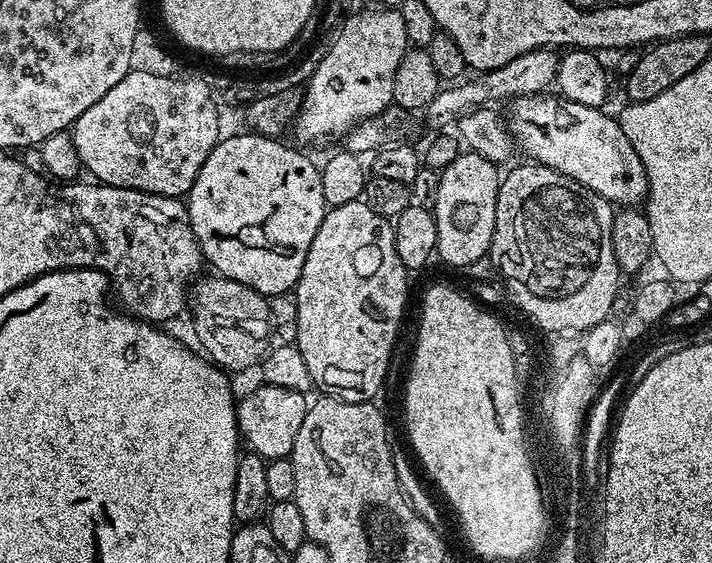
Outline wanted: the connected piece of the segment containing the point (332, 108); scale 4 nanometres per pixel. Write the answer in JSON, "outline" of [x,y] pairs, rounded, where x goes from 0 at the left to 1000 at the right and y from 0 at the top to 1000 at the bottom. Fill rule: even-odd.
{"outline":[[[555,12],[522,14],[518,21],[500,18],[478,43],[472,73],[461,78],[461,94],[441,131],[430,147],[424,163],[424,183],[413,208],[416,242],[420,254],[438,256],[442,249],[461,249],[465,242],[482,245],[497,224],[510,213],[520,213],[551,183],[553,167],[553,131],[559,131],[559,110],[565,110],[569,92],[576,83],[570,60],[570,43],[565,25]]]}

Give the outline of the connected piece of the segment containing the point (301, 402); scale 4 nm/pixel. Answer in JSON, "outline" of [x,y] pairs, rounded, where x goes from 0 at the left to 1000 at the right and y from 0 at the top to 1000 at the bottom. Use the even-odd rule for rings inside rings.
{"outline":[[[383,682],[364,687],[331,721],[331,758],[337,764],[341,787],[353,801],[369,810],[372,819],[409,812],[413,778],[419,778],[419,762],[424,757],[424,742],[430,742],[433,734],[434,712],[424,696],[402,693]]]}

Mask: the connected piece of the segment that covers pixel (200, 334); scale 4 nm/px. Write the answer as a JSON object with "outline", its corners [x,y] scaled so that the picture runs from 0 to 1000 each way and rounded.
{"outline":[[[308,487],[296,488],[288,497],[277,496],[267,512],[267,554],[270,547],[270,575],[275,581],[275,604],[282,611],[279,616],[289,627],[296,645],[313,654],[322,664],[343,661],[354,652],[358,655],[376,631],[379,623],[376,602],[381,606],[385,597],[376,549],[378,528],[351,515],[351,508],[340,508],[340,501],[329,501]]]}

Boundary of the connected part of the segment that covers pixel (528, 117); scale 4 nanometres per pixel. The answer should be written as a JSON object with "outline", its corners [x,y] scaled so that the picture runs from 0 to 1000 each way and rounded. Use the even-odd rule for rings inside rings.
{"outline":[[[781,167],[756,171],[726,171],[718,179],[711,218],[722,243],[723,261],[737,270],[743,286],[764,291],[770,298],[795,309],[795,316],[806,316],[823,337],[834,337],[846,352],[851,352],[861,366],[899,366],[910,353],[910,318],[902,295],[902,281],[885,259],[885,245],[874,238],[871,215],[854,208],[841,192],[817,188],[817,181],[801,181]]]}

